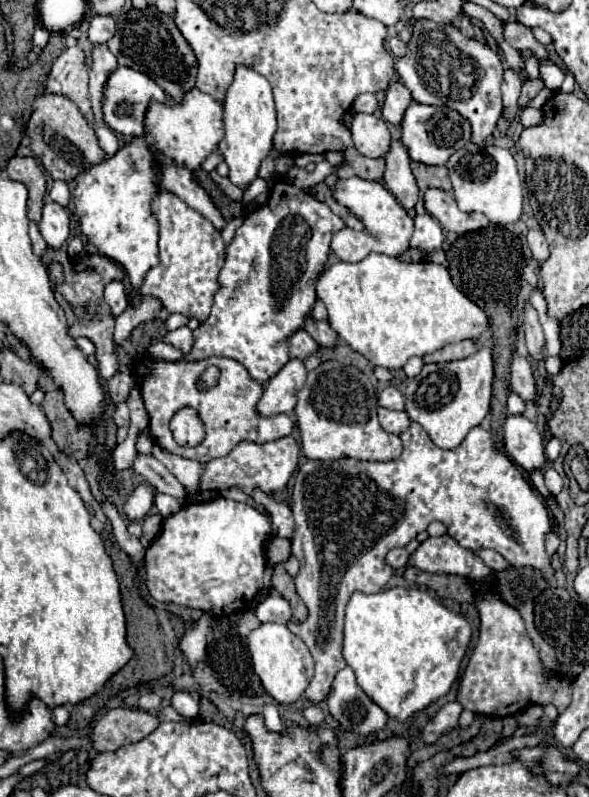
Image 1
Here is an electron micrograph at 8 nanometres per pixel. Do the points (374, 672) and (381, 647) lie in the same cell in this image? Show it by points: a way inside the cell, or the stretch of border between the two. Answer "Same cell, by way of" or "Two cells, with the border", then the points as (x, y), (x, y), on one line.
Same cell, by way of (385, 665)

